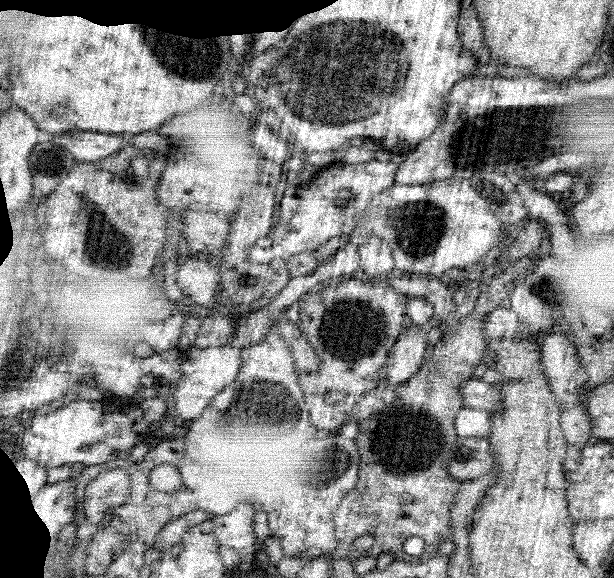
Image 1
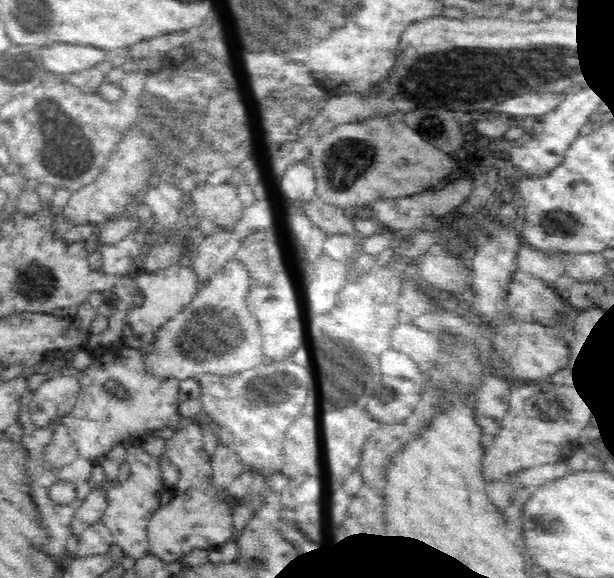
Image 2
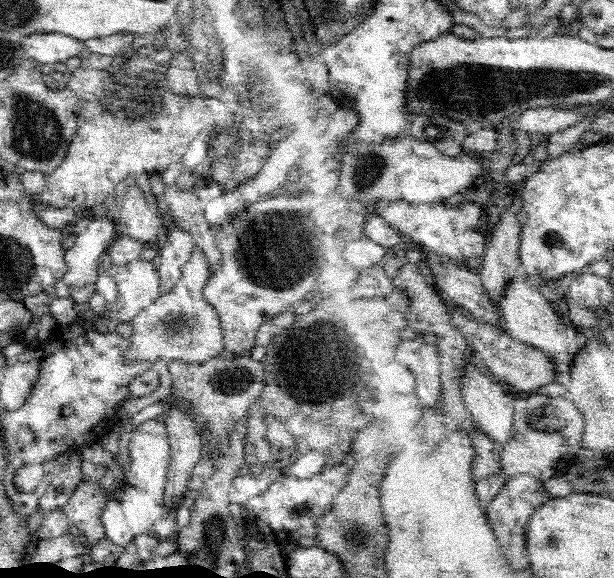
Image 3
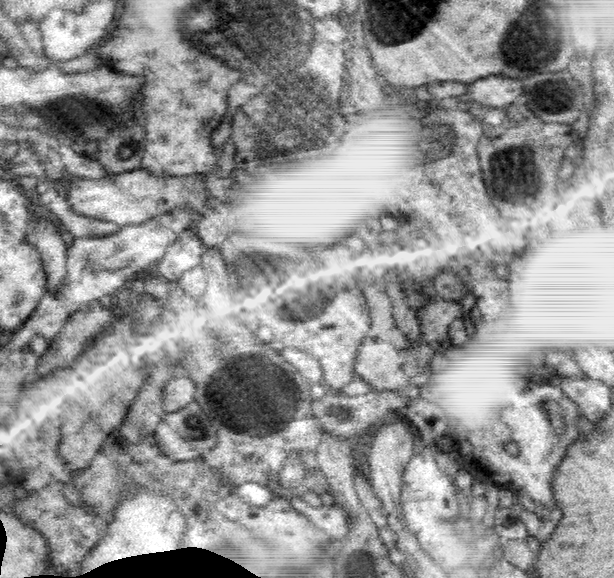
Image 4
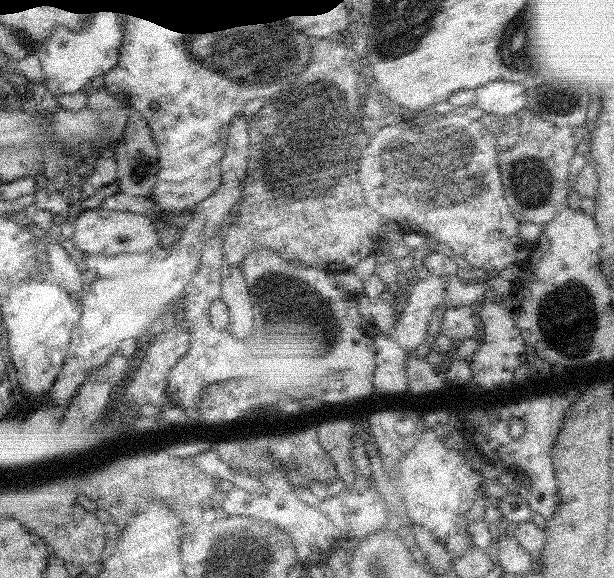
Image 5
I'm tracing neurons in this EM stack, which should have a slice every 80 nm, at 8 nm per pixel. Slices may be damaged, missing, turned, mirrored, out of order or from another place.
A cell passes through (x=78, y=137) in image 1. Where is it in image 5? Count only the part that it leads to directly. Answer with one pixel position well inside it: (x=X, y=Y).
(x=499, y=97)

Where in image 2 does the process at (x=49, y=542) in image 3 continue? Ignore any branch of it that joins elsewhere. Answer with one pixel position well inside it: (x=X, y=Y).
(x=85, y=570)

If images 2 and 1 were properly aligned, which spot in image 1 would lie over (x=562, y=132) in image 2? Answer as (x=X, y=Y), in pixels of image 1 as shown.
(x=613, y=184)

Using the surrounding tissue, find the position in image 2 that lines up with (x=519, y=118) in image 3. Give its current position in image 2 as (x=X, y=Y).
(x=518, y=100)

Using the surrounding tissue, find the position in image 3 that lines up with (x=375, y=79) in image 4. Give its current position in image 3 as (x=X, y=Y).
(x=174, y=35)

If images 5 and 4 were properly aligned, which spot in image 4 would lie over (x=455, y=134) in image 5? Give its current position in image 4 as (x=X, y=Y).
(x=444, y=123)

